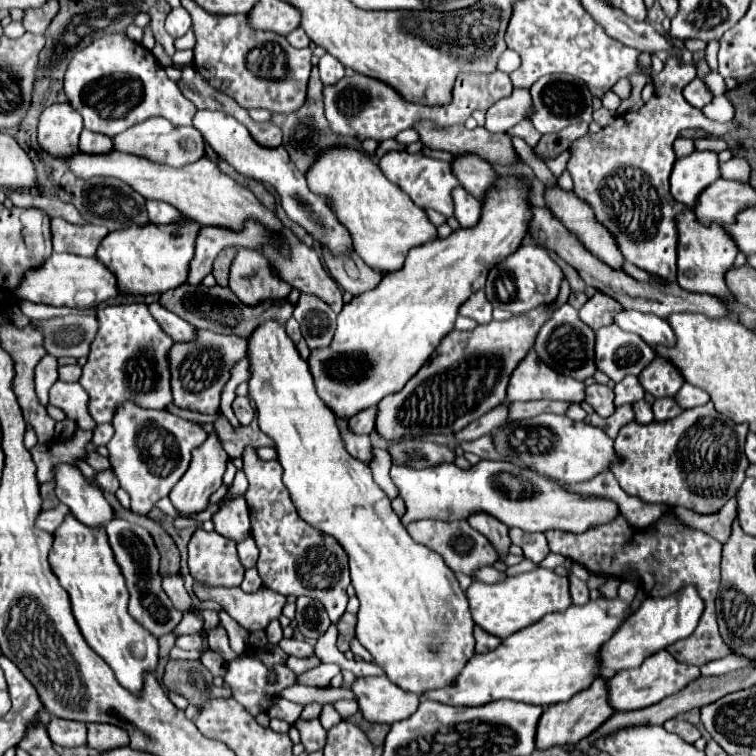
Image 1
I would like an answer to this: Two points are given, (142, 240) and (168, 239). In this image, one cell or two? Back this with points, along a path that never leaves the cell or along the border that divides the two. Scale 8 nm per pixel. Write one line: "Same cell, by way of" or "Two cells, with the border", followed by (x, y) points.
Same cell, by way of (155, 239)

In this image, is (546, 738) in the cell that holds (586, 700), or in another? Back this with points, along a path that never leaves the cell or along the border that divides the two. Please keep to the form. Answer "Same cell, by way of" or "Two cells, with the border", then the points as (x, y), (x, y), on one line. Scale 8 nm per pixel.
Same cell, by way of (567, 723)

